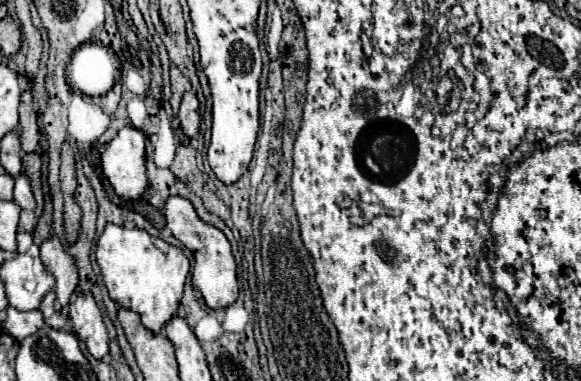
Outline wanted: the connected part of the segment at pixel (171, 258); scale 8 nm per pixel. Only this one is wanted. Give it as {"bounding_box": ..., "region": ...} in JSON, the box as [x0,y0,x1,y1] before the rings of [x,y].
{"bounding_box":[96,224,190,334],"region":[[[106,224],[96,246],[96,260],[102,268],[110,298],[118,306],[138,312],[142,324],[158,334],[162,326],[176,314],[184,294],[184,282],[190,270],[190,260],[184,250],[148,234],[142,228]]]}

